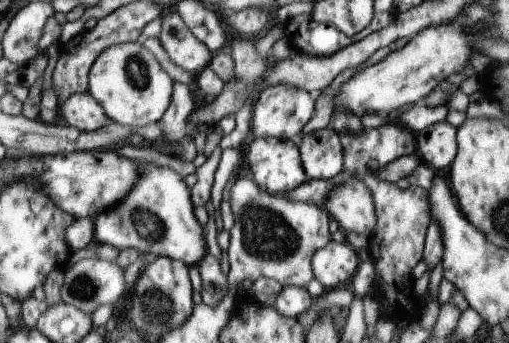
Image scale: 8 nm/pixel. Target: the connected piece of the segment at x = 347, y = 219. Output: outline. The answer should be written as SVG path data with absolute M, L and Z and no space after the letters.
M352 181L335 187L324 208L338 221L345 232L371 236L377 224L377 214L371 191L362 181Z

